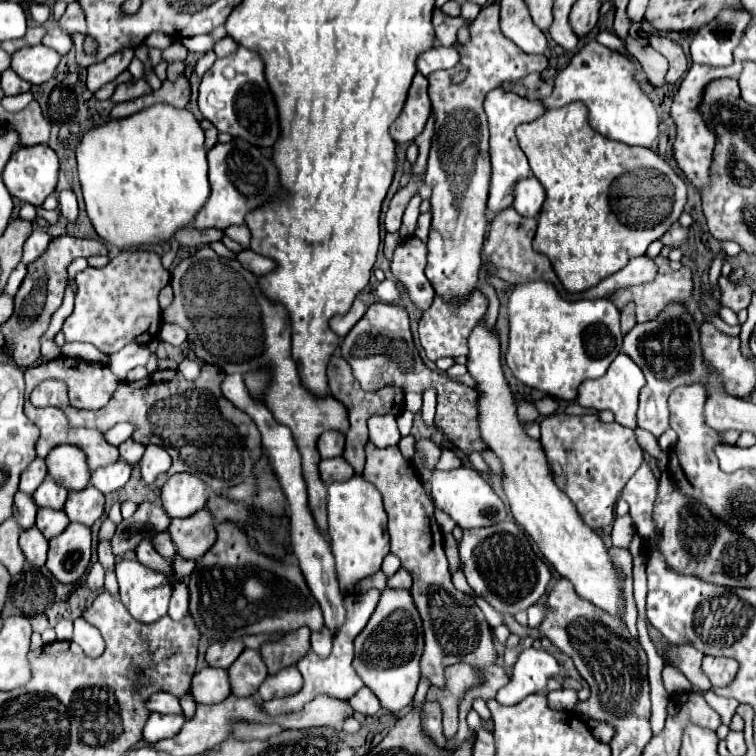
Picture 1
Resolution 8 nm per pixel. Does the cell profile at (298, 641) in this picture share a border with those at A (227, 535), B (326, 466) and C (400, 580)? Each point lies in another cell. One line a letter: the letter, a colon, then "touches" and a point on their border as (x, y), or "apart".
A: touches (299, 628)
B: apart
C: apart

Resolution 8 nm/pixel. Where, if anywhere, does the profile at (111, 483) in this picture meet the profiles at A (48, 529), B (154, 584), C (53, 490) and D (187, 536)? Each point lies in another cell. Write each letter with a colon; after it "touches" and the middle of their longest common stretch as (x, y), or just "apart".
A: apart
B: apart
C: apart
D: apart

